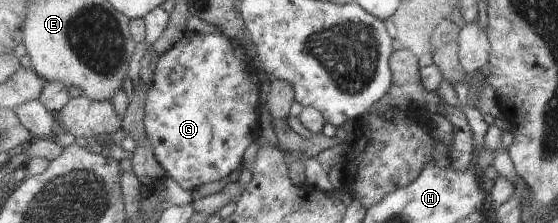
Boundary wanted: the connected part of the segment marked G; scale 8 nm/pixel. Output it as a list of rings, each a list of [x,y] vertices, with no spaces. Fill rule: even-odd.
[[[186,32],[186,34],[168,51],[161,56],[161,61],[157,65],[156,74],[150,95],[147,97],[148,104],[146,109],[146,127],[148,137],[155,147],[155,156],[166,170],[168,176],[175,179],[184,189],[193,190],[203,187],[208,183],[226,180],[229,175],[233,175],[246,160],[247,151],[254,145],[263,135],[263,127],[261,127],[261,81],[259,75],[255,73],[258,69],[257,62],[247,49],[242,46],[240,41],[226,37],[222,32],[220,35],[215,33]]]

